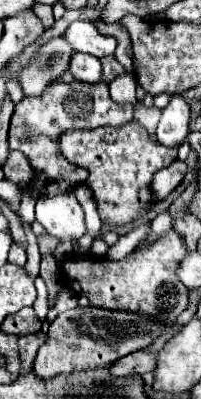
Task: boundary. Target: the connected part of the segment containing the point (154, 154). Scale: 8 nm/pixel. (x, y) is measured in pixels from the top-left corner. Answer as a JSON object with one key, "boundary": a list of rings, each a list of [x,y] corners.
{"boundary":[[[129,121],[121,127],[97,127],[91,131],[65,131],[59,139],[63,155],[89,171],[87,185],[97,203],[99,217],[105,225],[121,227],[141,215],[145,215],[157,199],[153,199],[151,183],[153,175],[169,167],[177,159],[177,147],[165,147],[157,143],[157,137],[147,133],[137,121]]]}

